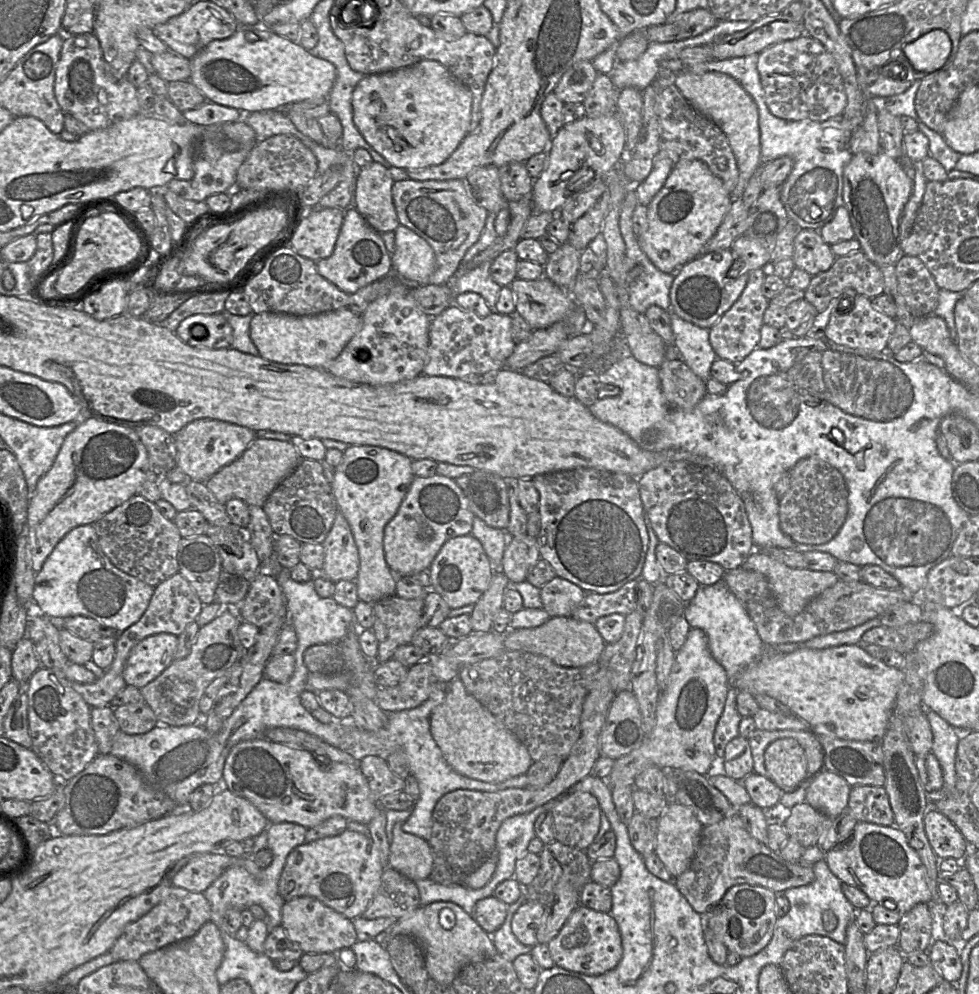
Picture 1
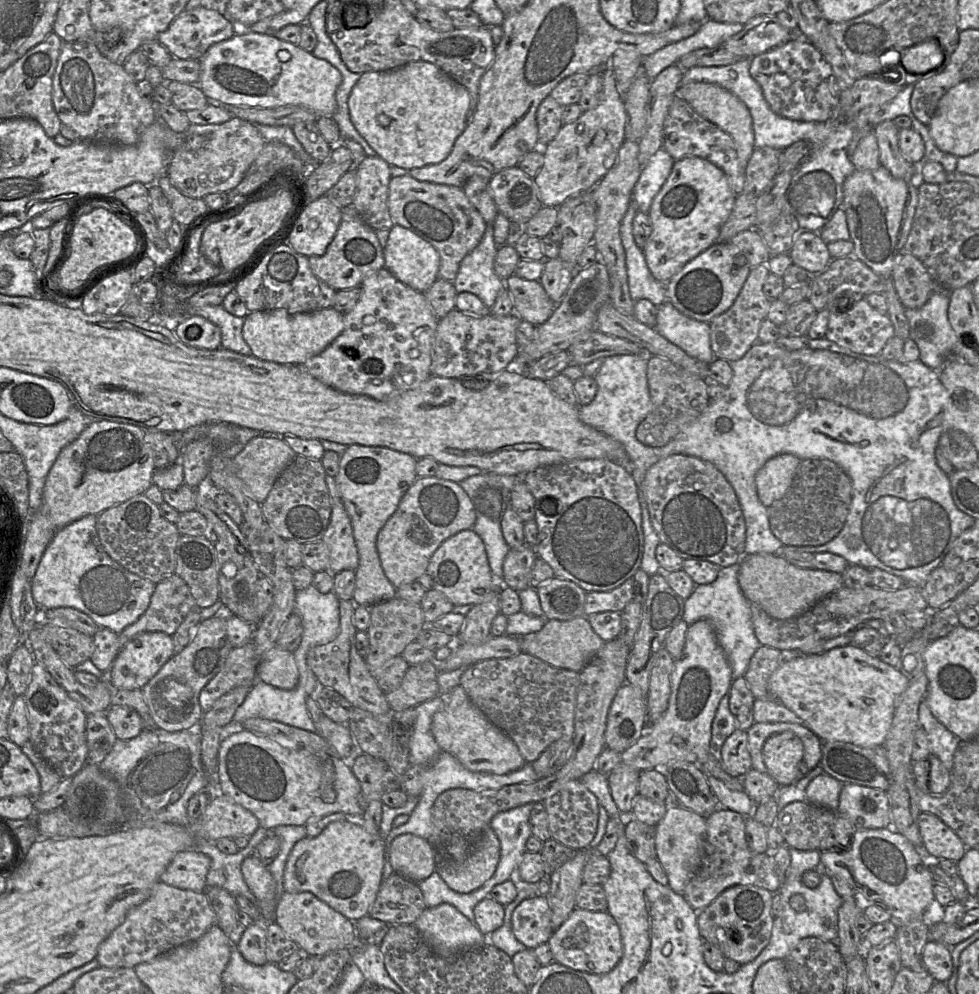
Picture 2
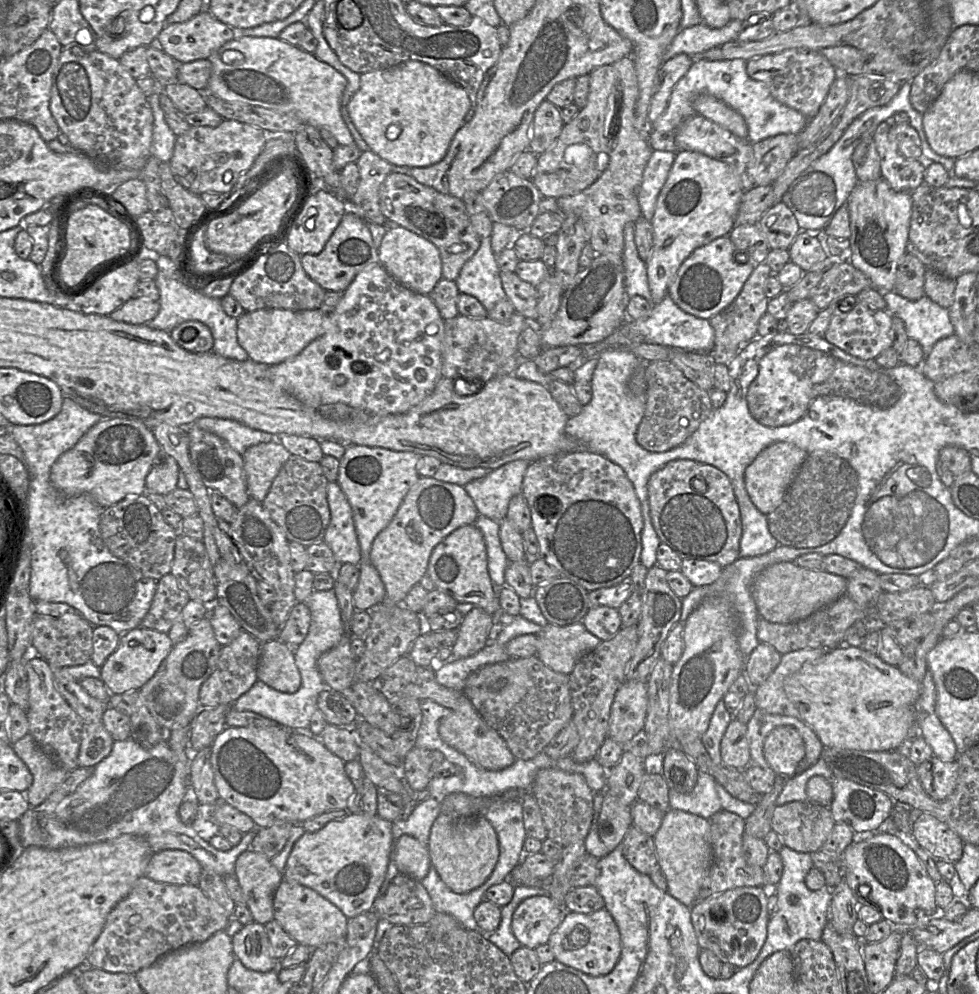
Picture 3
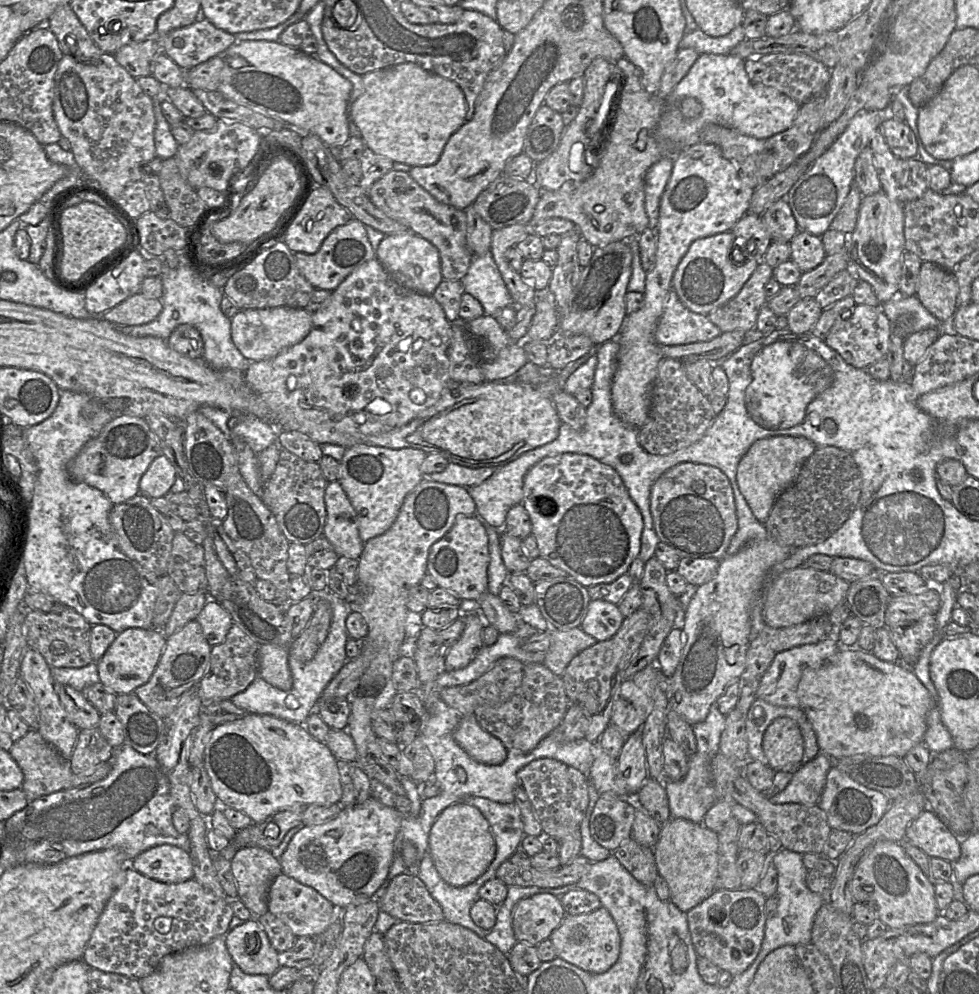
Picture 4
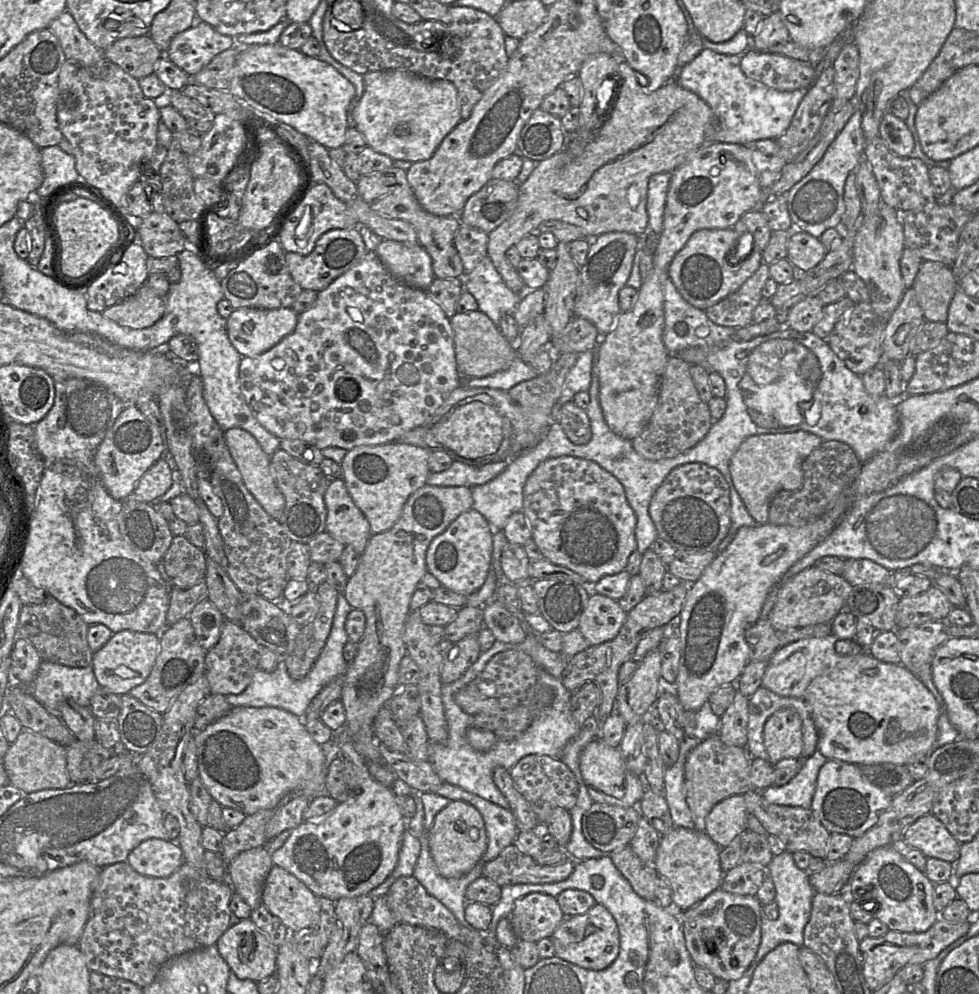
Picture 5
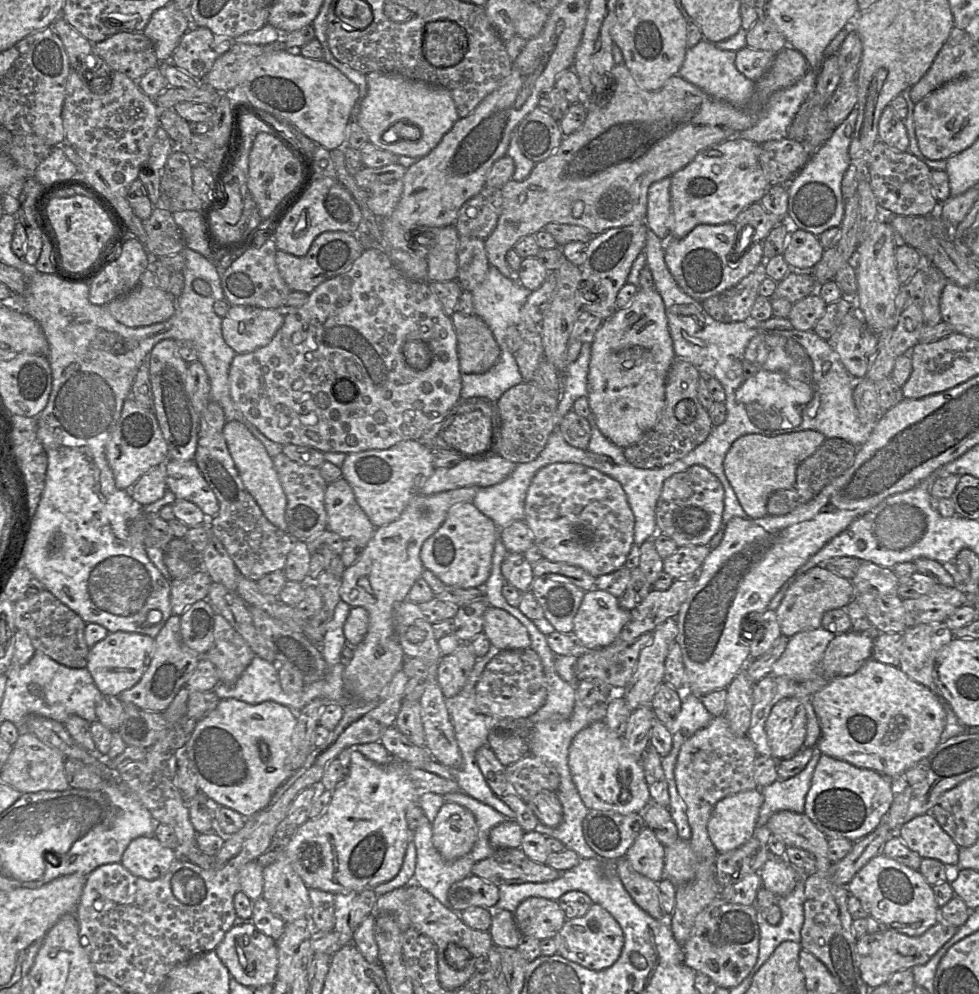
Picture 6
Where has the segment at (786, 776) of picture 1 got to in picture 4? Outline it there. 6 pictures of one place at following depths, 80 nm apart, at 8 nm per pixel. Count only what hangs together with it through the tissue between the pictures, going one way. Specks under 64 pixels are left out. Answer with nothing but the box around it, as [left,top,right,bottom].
[763,717,804,769]

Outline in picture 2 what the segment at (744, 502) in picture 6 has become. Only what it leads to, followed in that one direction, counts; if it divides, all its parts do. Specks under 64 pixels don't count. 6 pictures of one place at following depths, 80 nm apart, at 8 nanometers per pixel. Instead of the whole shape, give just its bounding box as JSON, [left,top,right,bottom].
[755,454,801,508]

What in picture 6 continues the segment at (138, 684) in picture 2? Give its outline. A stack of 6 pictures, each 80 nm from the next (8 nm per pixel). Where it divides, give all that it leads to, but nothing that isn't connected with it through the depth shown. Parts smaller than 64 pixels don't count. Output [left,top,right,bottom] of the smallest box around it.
[87,632,155,696]

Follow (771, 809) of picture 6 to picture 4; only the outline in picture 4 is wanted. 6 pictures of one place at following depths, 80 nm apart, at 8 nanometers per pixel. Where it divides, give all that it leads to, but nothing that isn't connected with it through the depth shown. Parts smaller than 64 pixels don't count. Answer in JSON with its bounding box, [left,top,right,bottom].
[770,752,833,805]

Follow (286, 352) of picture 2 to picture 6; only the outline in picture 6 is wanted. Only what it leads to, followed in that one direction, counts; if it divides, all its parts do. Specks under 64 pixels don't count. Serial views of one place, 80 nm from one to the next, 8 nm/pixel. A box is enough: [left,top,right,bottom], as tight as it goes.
[222,305,284,354]

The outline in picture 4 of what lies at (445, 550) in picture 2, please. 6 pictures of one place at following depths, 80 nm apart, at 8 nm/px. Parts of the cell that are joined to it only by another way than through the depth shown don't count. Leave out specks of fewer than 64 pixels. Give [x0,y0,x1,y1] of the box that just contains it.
[427,515,517,634]

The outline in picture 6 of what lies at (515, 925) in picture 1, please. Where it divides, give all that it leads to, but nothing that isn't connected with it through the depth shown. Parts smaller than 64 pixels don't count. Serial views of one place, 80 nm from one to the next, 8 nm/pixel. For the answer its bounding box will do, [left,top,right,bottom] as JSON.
[513,897,566,941]

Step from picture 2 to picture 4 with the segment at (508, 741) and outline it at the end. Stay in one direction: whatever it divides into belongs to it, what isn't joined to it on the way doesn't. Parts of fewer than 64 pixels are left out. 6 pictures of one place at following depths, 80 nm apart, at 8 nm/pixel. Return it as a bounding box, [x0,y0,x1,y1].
[453,715,507,765]

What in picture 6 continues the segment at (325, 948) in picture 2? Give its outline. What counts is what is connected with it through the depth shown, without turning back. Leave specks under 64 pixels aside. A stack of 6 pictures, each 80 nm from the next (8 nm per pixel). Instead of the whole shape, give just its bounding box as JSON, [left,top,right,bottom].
[262,857,310,923]

